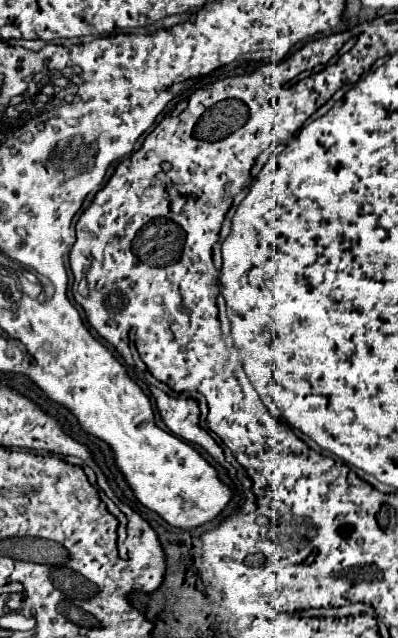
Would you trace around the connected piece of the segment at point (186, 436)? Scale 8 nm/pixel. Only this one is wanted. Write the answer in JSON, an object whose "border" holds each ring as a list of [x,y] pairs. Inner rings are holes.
{"border":[[[151,388],[151,394],[155,398],[161,420],[175,436],[185,442],[199,444],[213,460],[217,460],[223,468],[229,468],[223,458],[221,446],[209,436],[207,430],[199,426],[199,406],[193,398],[175,398],[159,388]]]}

